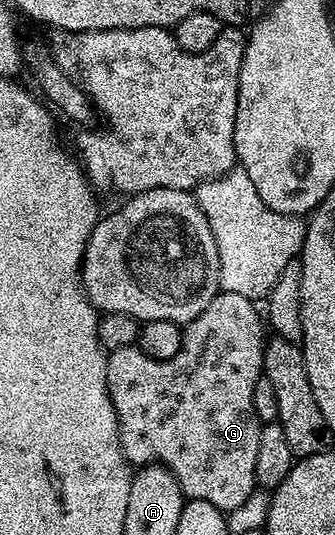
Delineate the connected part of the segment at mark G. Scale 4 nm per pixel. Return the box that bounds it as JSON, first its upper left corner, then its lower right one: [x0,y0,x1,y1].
[106,291,264,511]

